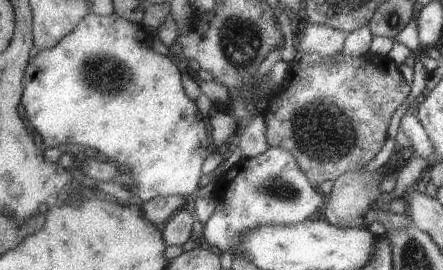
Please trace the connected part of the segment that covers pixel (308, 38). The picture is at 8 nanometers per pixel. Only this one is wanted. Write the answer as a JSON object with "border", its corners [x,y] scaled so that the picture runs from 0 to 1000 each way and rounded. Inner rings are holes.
{"border":[[[691,81],[673,119],[677,170],[673,185],[682,193],[720,200],[727,211],[752,211],[772,193],[781,137],[781,115],[765,115],[736,93]]]}

